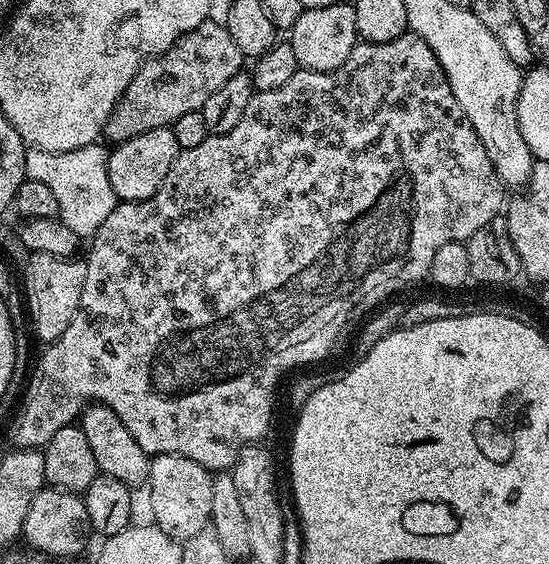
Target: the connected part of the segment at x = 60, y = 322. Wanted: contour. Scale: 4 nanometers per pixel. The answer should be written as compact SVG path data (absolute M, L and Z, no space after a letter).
M32 253L25 264L25 288L23 284L23 303L27 309L27 320L31 325L31 332L44 342L52 342L67 330L75 310L79 310L79 298L83 298L83 282L87 282L87 270L85 260L81 258L70 258L67 256L56 256L55 254Z

